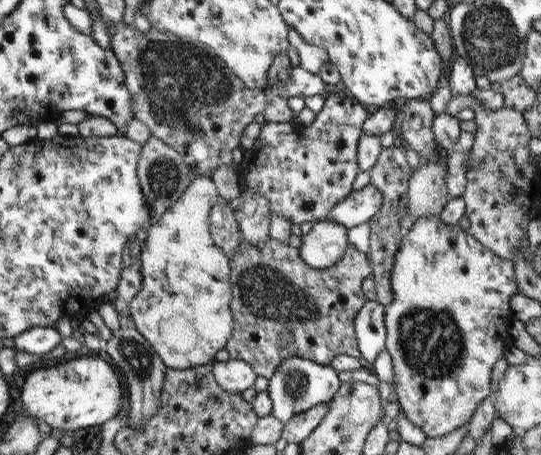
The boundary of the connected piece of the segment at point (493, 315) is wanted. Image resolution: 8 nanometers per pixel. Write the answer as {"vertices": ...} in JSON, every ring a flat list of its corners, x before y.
{"vertices":[[438,215,414,219,413,226,407,230,403,236,403,242,399,246,399,251,395,254,395,271,391,271,391,289,393,289,393,301,386,306,384,321,386,329,387,350,392,357,392,366,395,380,395,390,397,401,402,413,407,415,411,424,420,427,426,434,426,438,439,438,455,432,459,427,469,424,475,409,479,403,489,395,491,391,491,371,495,363,504,357,505,341,509,337,509,327,513,321,513,311,511,311,511,297,519,293,518,278,515,275,515,262,511,259,499,257,490,248,481,245,475,235,465,232,459,224,449,226,440,220]]}

